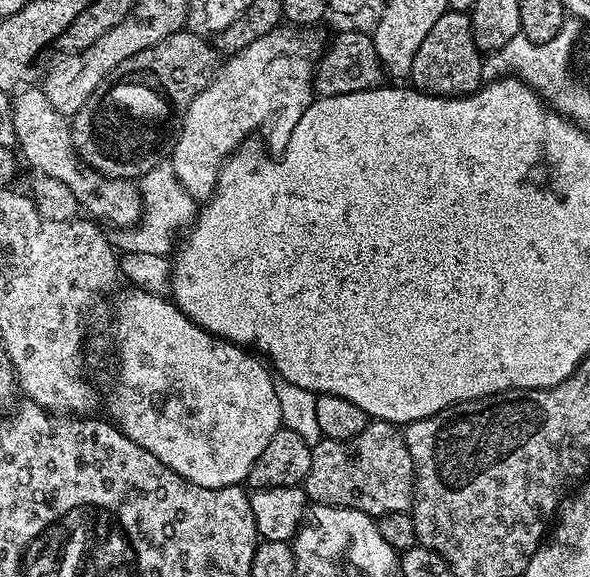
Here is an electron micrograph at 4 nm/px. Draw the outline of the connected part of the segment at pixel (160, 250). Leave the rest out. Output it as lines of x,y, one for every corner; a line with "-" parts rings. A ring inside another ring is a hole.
169,161
159,163
149,170
138,180
137,186
143,203
139,222
132,227
114,230
109,237
112,246
122,254
135,252
166,256
175,243
172,235
173,223
193,223
197,214
197,201
177,181
176,171

